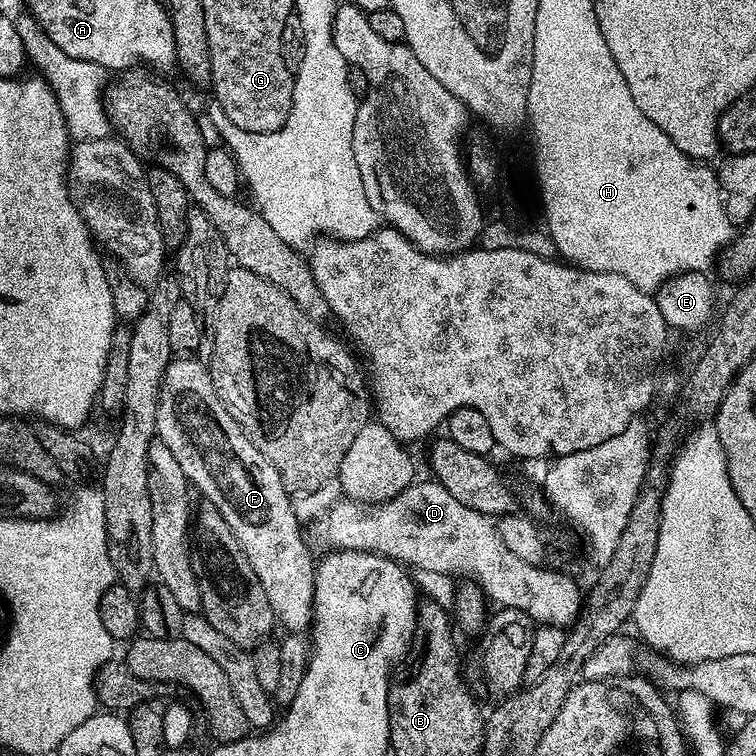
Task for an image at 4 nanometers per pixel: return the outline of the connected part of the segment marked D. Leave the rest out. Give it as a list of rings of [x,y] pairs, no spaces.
[[[437,479],[422,480],[413,482],[384,504],[357,504],[340,498],[312,524],[317,523],[311,539],[316,539],[324,550],[375,552],[420,572],[473,575],[496,606],[517,608],[540,626],[568,626],[577,619],[582,611],[582,590],[567,576],[567,571],[522,562],[522,558],[510,554],[489,517],[462,505]]]

